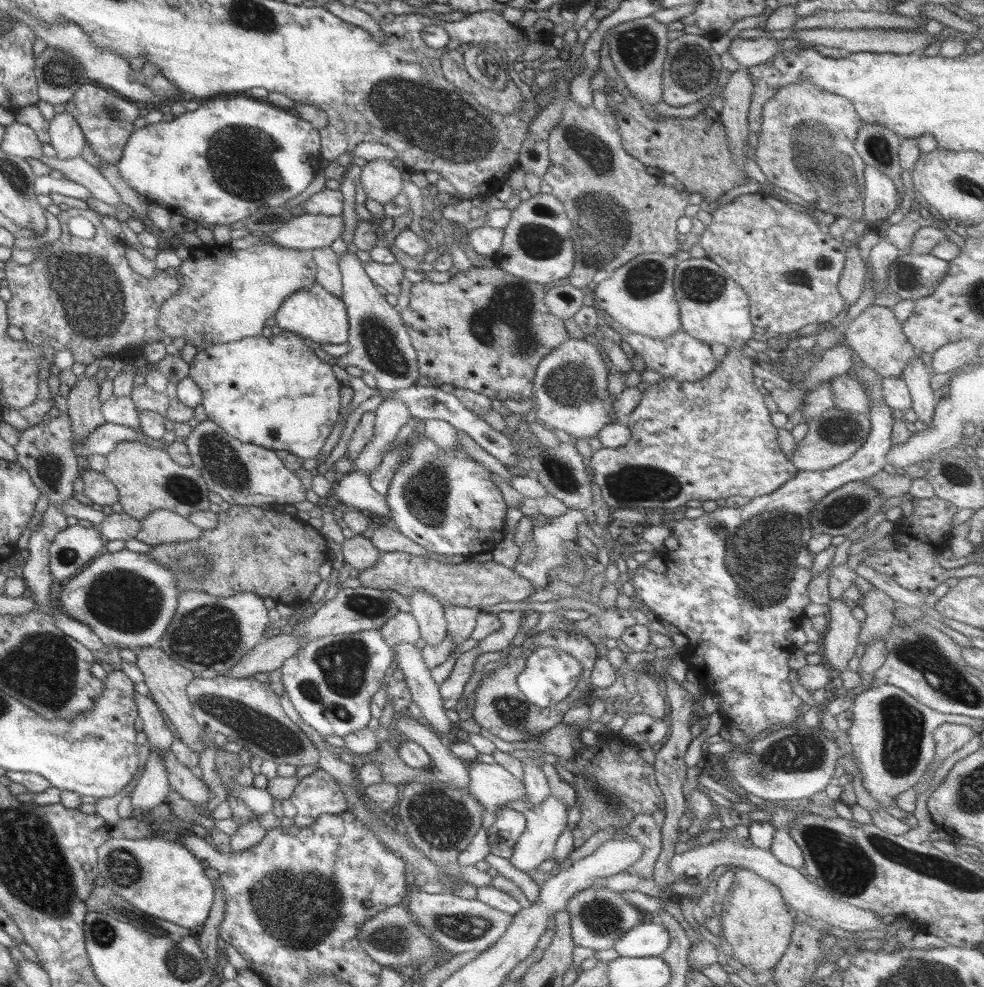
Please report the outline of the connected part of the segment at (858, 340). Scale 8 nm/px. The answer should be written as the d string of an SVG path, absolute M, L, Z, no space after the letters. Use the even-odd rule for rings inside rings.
M872 305L863 310L847 324L843 340L859 363L883 378L902 376L910 359L918 353L905 337L903 324L898 322L892 309L885 306Z

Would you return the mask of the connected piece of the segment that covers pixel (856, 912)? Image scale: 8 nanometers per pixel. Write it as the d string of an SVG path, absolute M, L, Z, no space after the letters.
M724 838L708 845L695 846L686 852L675 854L669 860L669 869L678 881L705 882L714 870L721 866L729 866L733 869L744 869L756 873L760 878L775 884L781 892L783 899L796 911L808 913L808 916L816 920L823 920L831 926L842 928L848 932L865 930L886 930L886 924L881 922L882 917L871 910L864 910L852 904L842 902L820 888L816 882L812 882L804 876L799 869L782 864L769 850L760 848L746 848L736 839Z

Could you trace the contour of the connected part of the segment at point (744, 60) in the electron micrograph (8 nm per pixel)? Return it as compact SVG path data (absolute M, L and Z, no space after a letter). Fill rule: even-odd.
M758 37L751 39L734 38L728 47L728 52L740 67L751 67L770 62L783 49L778 39Z

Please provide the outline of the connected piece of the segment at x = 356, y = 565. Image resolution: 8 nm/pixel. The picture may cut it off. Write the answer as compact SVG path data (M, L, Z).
M354 535L350 539L345 539L342 544L342 554L344 564L360 572L374 567L374 564L377 564L381 558L381 553L372 545L370 539L362 535Z

